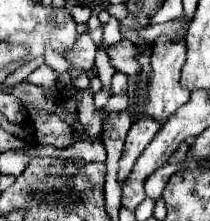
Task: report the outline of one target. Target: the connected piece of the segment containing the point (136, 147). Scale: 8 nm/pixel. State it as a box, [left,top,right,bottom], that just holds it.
[119,117,161,179]

